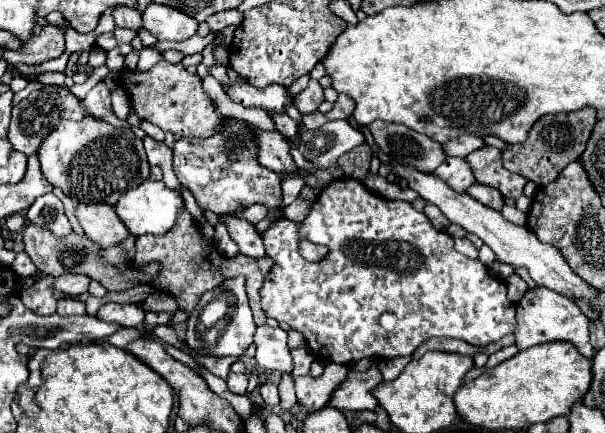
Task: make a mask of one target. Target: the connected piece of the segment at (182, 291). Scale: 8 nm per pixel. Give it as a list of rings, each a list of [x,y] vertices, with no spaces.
[[[186,208],[180,210],[178,214],[178,222],[174,224],[172,230],[168,230],[162,236],[140,236],[136,240],[136,256],[134,262],[136,264],[144,264],[144,262],[152,262],[158,260],[162,264],[162,272],[160,278],[156,280],[156,288],[160,288],[166,294],[172,294],[178,302],[180,308],[186,308],[188,312],[194,310],[194,306],[198,304],[200,296],[216,286],[220,286],[224,282],[224,278],[228,276],[236,276],[236,274],[244,274],[248,278],[248,298],[250,298],[250,308],[254,316],[254,322],[257,326],[266,324],[266,314],[260,308],[260,288],[264,284],[266,274],[270,274],[274,260],[270,256],[264,258],[248,258],[248,256],[234,256],[228,258],[214,248],[212,242],[206,242],[198,230],[198,224],[194,222],[194,218],[188,214]]]

